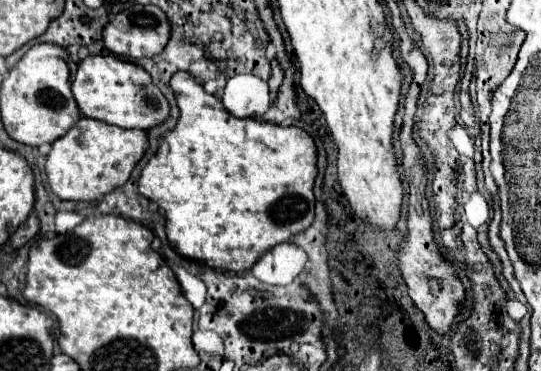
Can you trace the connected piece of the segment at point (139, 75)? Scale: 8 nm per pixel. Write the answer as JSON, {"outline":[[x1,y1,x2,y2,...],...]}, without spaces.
{"outline":[[116,55,86,57,78,65,72,93,82,115,124,129,152,129,162,125,170,115,170,105,166,97,152,85,152,77,148,77,148,73,144,73,144,69,138,65,122,61]]}

